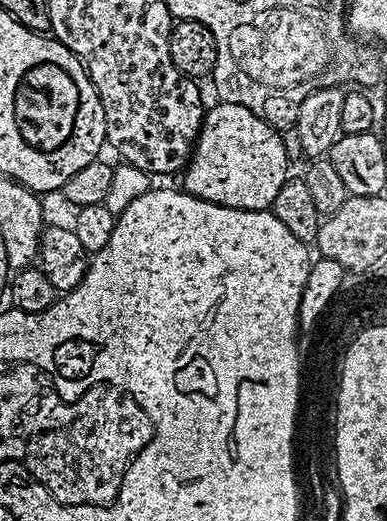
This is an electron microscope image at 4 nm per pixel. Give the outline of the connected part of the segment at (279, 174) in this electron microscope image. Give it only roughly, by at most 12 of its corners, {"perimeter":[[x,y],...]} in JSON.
{"perimeter":[[248,105],[206,111],[186,193],[274,207],[284,135]]}

